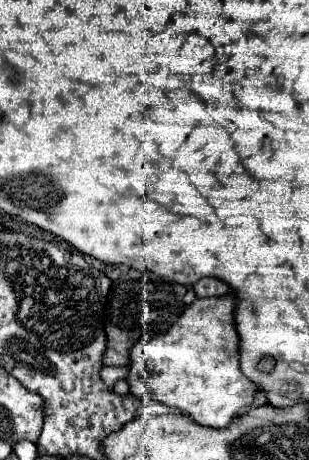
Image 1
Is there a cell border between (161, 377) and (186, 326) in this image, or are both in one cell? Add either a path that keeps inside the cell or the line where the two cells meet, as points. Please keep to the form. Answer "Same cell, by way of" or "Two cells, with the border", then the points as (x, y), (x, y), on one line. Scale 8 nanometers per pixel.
Same cell, by way of (166, 377), (177, 364)

